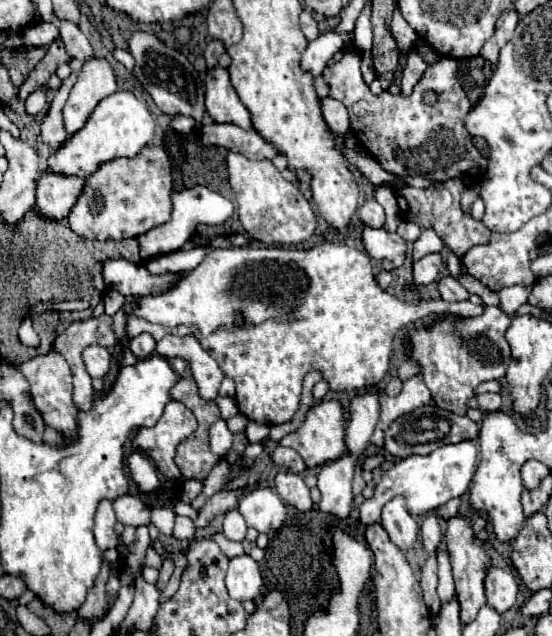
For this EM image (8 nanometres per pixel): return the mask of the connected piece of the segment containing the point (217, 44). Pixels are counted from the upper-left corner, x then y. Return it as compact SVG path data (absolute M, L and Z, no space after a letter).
M217 39L217 41L211 41L207 47L205 47L205 61L207 61L207 67L215 67L219 57L225 53L225 45Z

